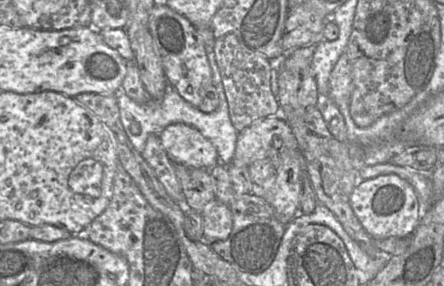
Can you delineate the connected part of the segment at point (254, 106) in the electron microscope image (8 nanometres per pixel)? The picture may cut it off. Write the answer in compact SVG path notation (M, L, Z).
M232 33L215 39L214 52L228 103L229 116L238 132L258 120L281 114L278 99L271 90L272 67L268 58L244 48Z

